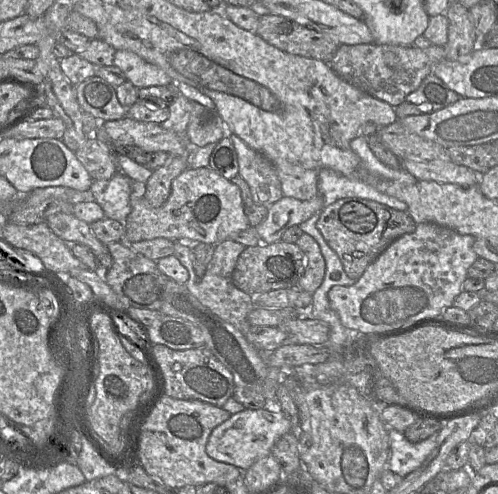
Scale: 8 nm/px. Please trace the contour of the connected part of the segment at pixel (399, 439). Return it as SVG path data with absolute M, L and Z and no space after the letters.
M388 428L389 460L386 469L405 477L416 470L435 448L438 433L427 439L411 443L403 433Z

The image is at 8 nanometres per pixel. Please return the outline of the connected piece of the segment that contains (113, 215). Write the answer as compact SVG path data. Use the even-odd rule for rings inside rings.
M117 172L108 180L94 180L90 192L100 207L103 209L105 217L117 220L124 224L127 216L131 212L130 195L132 192L132 180L122 172Z

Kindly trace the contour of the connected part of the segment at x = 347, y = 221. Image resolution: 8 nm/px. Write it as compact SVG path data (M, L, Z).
M357 197L342 198L324 206L317 221L318 230L340 258L347 276L355 281L393 241L404 234L414 232L416 226L417 223L407 211Z

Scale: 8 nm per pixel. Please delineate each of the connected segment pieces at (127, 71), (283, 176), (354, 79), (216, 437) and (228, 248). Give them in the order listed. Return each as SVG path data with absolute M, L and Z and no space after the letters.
M117 50L114 54L113 65L118 67L124 73L126 80L138 89L168 85L173 82L164 70L131 51Z
M276 163L278 177L284 196L309 200L318 195L318 171L306 169L294 163Z
M375 43L339 45L329 65L343 80L396 107L403 103L410 93L418 89L422 81L432 73L434 64L446 59L445 57L445 46L431 45L427 49L419 49L414 45L404 47Z
M271 405L269 408L258 410L244 409L232 414L228 420L214 428L206 445L206 453L216 461L247 470L259 459L271 454L276 440L290 431L292 431L290 421Z
M226 239L215 245L213 256L207 265L206 273L203 277L198 277L193 268L193 252L190 242L175 241L173 255L181 262L188 271L188 281L186 287L190 293L196 297L212 313L224 321L234 325L245 336L251 328L248 322L248 315L254 309L251 296L237 288L232 280L232 274L237 263L237 259L244 251L245 246L237 241Z

